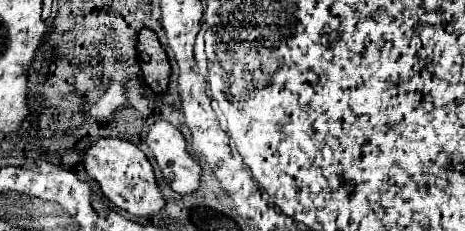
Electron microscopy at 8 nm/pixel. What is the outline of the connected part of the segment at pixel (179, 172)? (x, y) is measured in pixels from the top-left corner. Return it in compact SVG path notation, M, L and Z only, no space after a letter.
M168 121L150 127L148 147L154 153L164 179L178 195L192 195L200 187L200 163L188 153L184 135Z

